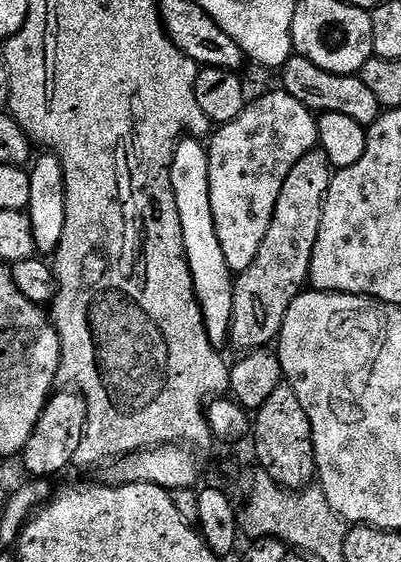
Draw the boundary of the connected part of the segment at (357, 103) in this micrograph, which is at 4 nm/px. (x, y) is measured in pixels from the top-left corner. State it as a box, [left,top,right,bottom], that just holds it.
[279,54,382,129]

